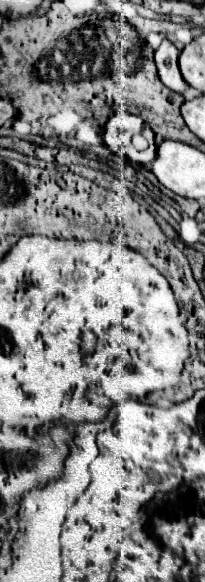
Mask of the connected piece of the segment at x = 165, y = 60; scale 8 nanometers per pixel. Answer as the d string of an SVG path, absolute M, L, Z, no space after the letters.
M164 40L160 44L160 48L156 50L156 66L158 66L158 74L160 74L160 80L174 92L184 92L188 88L188 84L184 82L180 70L178 70L178 48Z

